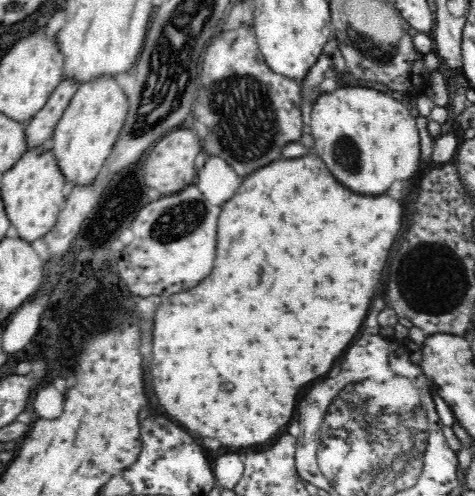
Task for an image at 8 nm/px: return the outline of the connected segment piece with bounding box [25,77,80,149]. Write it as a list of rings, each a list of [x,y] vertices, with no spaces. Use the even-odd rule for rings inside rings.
[[[63,77],[60,80],[60,84],[56,86],[43,108],[38,110],[31,118],[30,124],[25,126],[28,149],[50,143],[53,130],[64,109],[72,100],[72,96],[78,90],[79,84],[80,82],[73,78]]]

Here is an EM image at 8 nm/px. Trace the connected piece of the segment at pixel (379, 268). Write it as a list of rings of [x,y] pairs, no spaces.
[[[312,150],[302,158],[278,160],[250,174],[242,182],[240,194],[222,206],[216,262],[214,262],[212,274],[204,282],[200,282],[196,288],[170,296],[166,304],[162,302],[160,308],[156,310],[154,334],[152,334],[152,354],[154,354],[152,386],[164,410],[182,426],[194,432],[200,432],[202,436],[218,438],[228,448],[250,448],[250,446],[262,448],[280,436],[280,432],[284,432],[282,428],[286,428],[288,422],[294,418],[300,392],[314,382],[312,378],[328,374],[330,368],[334,366],[332,362],[344,354],[344,350],[352,344],[352,340],[360,332],[360,326],[368,314],[370,302],[382,284],[380,280],[382,280],[384,266],[388,262],[390,248],[402,230],[402,216],[404,216],[404,208],[400,200],[394,200],[388,194],[362,196],[348,190],[330,174],[328,168],[324,168],[322,158]]]

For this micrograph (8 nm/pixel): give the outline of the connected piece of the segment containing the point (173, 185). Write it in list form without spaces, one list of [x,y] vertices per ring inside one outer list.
[[[176,130],[168,136],[164,136],[146,156],[144,160],[144,174],[146,174],[146,184],[162,194],[174,194],[184,190],[192,180],[196,178],[196,166],[194,160],[200,152],[200,142],[198,136],[192,130]]]

